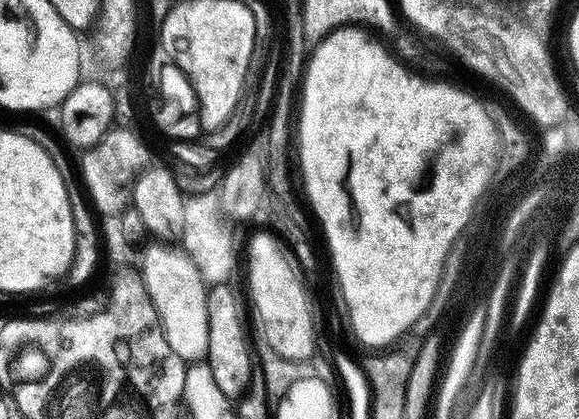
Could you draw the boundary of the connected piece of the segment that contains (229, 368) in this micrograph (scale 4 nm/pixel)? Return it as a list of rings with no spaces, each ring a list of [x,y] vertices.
[[[229,282],[216,284],[211,286],[206,293],[208,301],[208,353],[205,362],[209,363],[212,369],[212,378],[216,380],[218,388],[230,400],[237,401],[248,389],[256,359],[252,354],[247,316],[244,311],[242,315],[242,303],[230,286]]]

